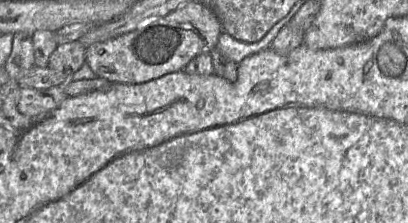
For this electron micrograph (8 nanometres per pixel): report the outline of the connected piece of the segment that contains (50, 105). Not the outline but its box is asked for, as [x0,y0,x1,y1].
[18,86,67,120]

